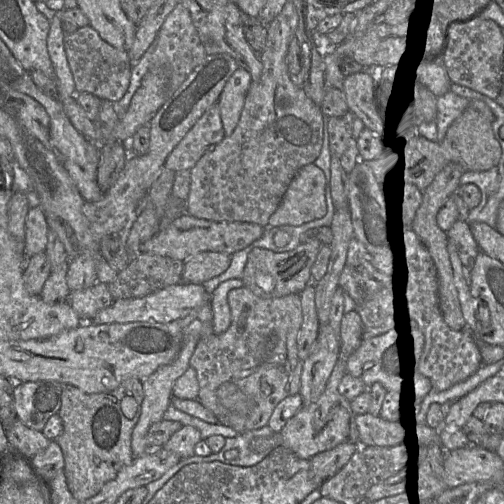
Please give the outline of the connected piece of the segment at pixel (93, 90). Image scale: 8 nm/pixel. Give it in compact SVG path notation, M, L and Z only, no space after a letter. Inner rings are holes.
M90 25L66 34L64 48L76 93L90 93L111 103L119 101L124 96L129 86L132 68L127 52L105 42Z

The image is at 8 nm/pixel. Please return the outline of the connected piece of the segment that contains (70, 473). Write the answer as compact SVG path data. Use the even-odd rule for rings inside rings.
M138 378L125 380L115 390L103 393L86 393L75 386L63 385L61 407L58 412L63 423L63 431L56 441L63 453L68 488L80 503L98 494L106 483L115 479L123 468L132 464L132 433L140 418L143 398L143 381ZM126 396L133 397L136 401L136 413L132 419L126 418L121 410L121 401Z

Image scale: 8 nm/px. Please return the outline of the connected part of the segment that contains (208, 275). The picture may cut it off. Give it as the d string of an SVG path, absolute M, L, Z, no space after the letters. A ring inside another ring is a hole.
M202 252L184 262L181 282L200 284L224 272L229 255L222 252Z

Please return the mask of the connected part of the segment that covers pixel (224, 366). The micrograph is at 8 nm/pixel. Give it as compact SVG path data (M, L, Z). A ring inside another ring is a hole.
M242 286L240 288L234 288L228 293L228 303L231 311L231 324L229 328L222 334L210 334L208 336L201 337L197 342L197 345L193 351L193 354L189 360L189 366L193 368L196 372L197 381L199 385L197 400L208 410L210 410L218 422L224 426L230 427L236 430L237 433L244 433L250 430L255 430L267 425L269 418L273 412L275 406L284 398L298 394L300 388L300 371L301 371L301 360L296 355L296 336L301 325L301 309L300 309L300 299L298 294L288 294L285 296L277 298L261 298L256 296L249 288ZM224 382L232 382L239 389L241 389L249 398L254 402L253 409L247 414L235 414L224 408L218 398L217 389Z

